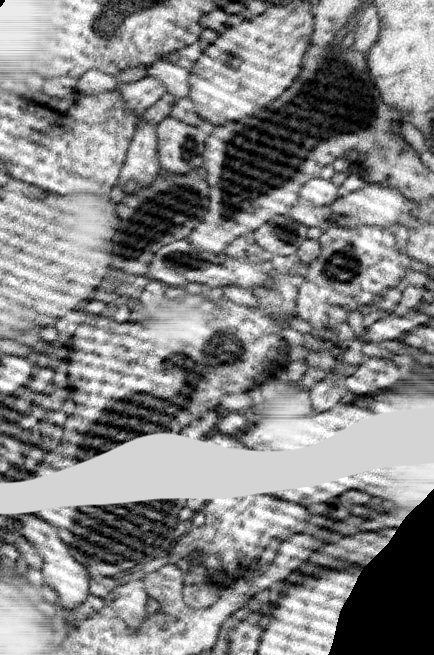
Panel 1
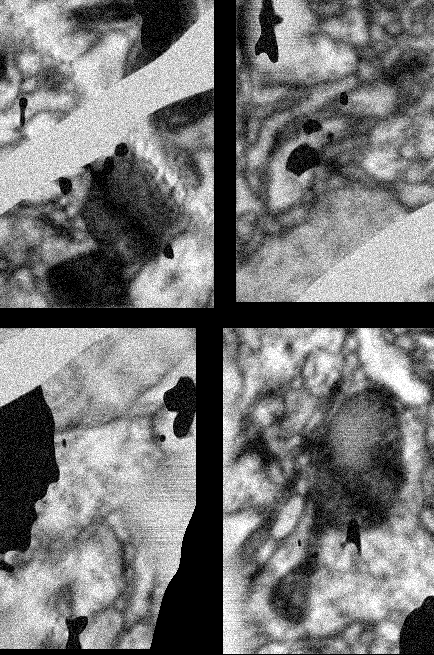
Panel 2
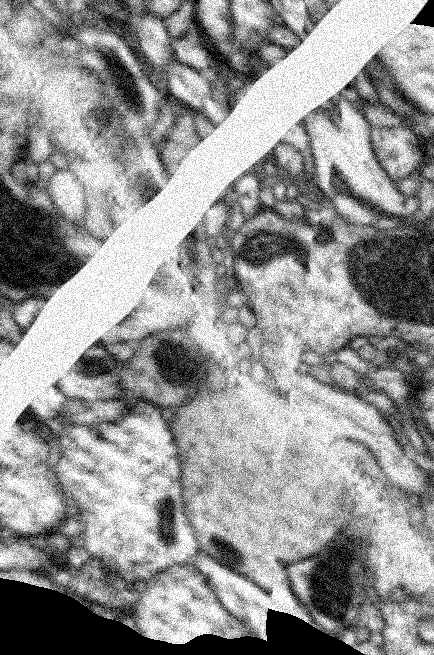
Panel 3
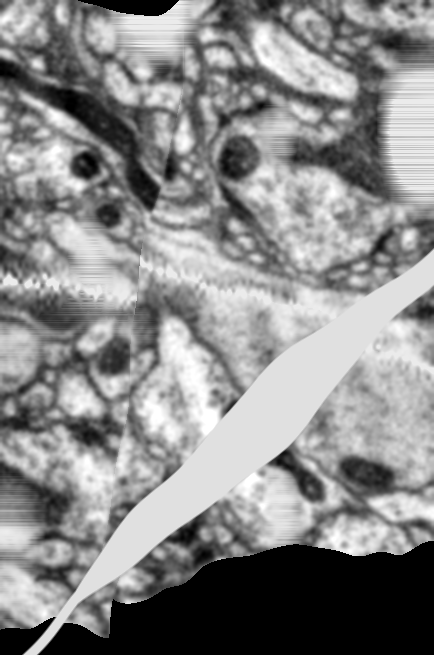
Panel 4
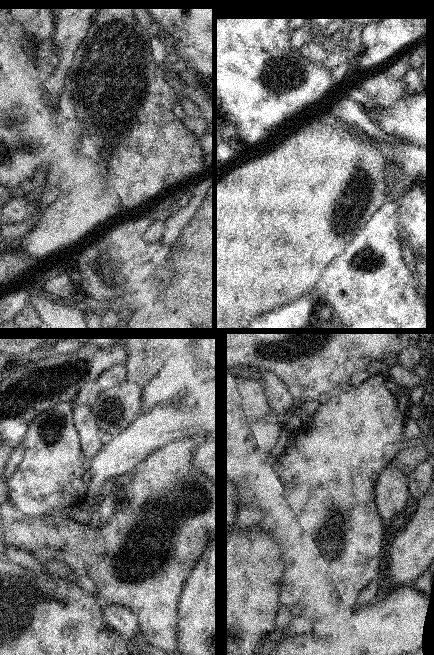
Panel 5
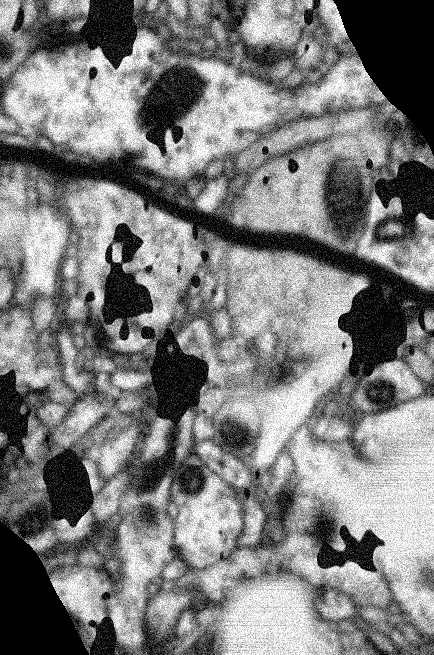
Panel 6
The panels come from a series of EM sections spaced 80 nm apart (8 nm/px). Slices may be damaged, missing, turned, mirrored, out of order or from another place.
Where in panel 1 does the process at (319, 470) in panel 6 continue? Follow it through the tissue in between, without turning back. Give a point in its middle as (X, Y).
(326, 110)

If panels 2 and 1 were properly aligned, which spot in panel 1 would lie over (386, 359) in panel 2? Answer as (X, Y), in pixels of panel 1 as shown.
(60, 581)

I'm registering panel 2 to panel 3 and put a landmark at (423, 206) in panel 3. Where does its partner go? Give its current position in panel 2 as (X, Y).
(290, 460)

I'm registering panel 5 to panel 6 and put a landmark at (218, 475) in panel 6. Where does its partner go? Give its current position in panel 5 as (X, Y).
(80, 440)

